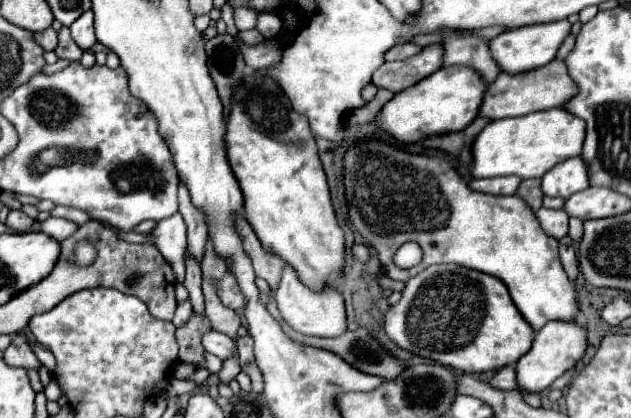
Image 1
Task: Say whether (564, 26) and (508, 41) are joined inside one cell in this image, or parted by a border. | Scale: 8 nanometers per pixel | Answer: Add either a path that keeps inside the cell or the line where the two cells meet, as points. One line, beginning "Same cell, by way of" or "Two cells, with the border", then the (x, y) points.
Same cell, by way of (536, 32)

